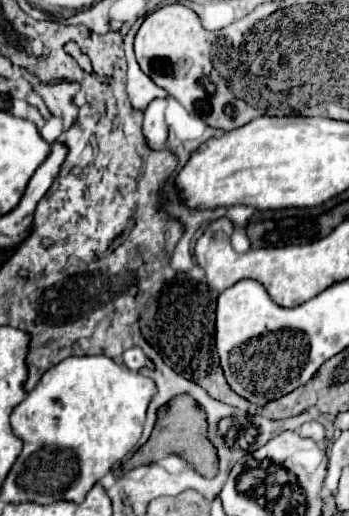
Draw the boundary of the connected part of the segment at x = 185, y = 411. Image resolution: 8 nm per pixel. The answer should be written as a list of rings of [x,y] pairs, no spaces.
[[[188,394],[176,396],[172,398],[164,408],[160,408],[158,412],[160,420],[156,422],[148,442],[138,448],[138,452],[128,460],[128,468],[136,468],[142,464],[152,464],[162,460],[168,454],[178,454],[182,456],[186,462],[190,462],[194,466],[194,470],[198,474],[202,474],[204,478],[212,478],[218,472],[218,460],[216,460],[216,448],[212,448],[210,440],[206,438],[206,420],[204,420],[204,410],[196,404],[196,400],[192,400]]]

